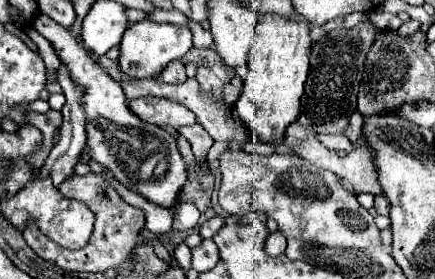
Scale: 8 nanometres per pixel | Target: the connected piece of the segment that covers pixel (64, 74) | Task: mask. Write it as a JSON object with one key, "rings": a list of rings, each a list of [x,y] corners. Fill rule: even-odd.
{"rings":[[[60,65],[60,71],[58,71],[58,85],[62,87],[62,93],[66,95],[66,103],[60,111],[64,115],[64,123],[60,127],[60,141],[52,147],[48,159],[44,161],[44,163],[54,163],[50,169],[50,177],[54,179],[56,187],[72,175],[72,169],[78,163],[78,157],[84,149],[84,123],[86,123],[84,111],[80,107],[82,89],[72,83],[68,69],[64,65]]]}

